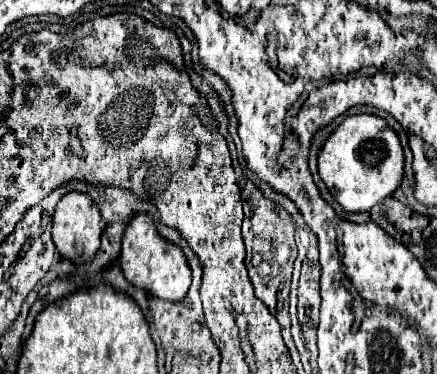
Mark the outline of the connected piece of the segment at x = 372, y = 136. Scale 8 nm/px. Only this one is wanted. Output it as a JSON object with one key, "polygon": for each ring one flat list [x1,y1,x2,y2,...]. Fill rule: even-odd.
{"polygon":[[368,113,350,115,322,143,318,173,346,211,368,211,398,189,404,173,404,151,398,135,382,117]]}

